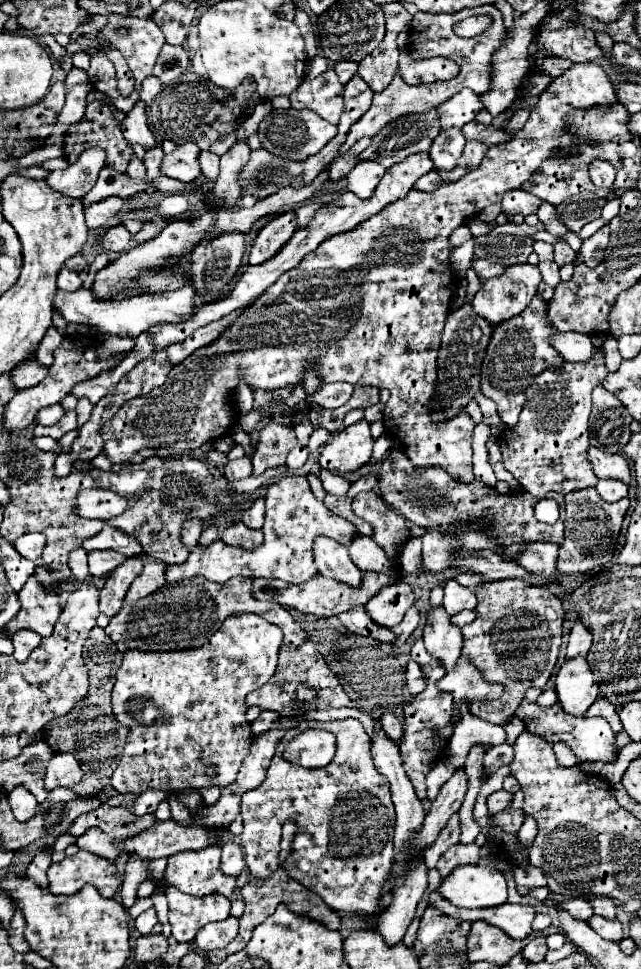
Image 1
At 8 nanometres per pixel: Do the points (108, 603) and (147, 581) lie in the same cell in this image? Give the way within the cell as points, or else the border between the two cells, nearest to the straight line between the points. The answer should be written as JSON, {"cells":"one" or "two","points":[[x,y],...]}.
{"cells":"two","points":[[124,604],[125,595],[127,594],[127,591],[129,590],[131,583],[141,574],[144,565]]}

